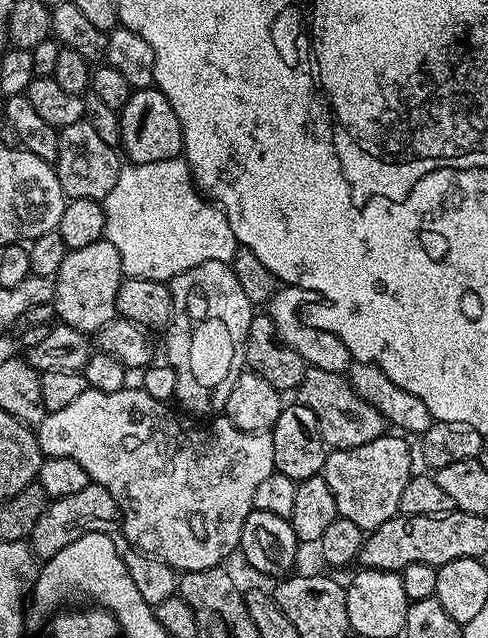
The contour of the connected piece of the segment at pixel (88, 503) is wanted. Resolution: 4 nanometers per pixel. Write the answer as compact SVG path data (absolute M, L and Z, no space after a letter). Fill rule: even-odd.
M96 483L85 485L78 493L72 493L69 497L61 497L48 502L45 513L41 515L37 525L33 527L33 533L29 537L29 546L40 560L52 559L65 545L73 545L77 537L85 537L85 533L105 533L111 535L120 530L123 521L123 513L120 511L117 501L109 489L105 489Z

